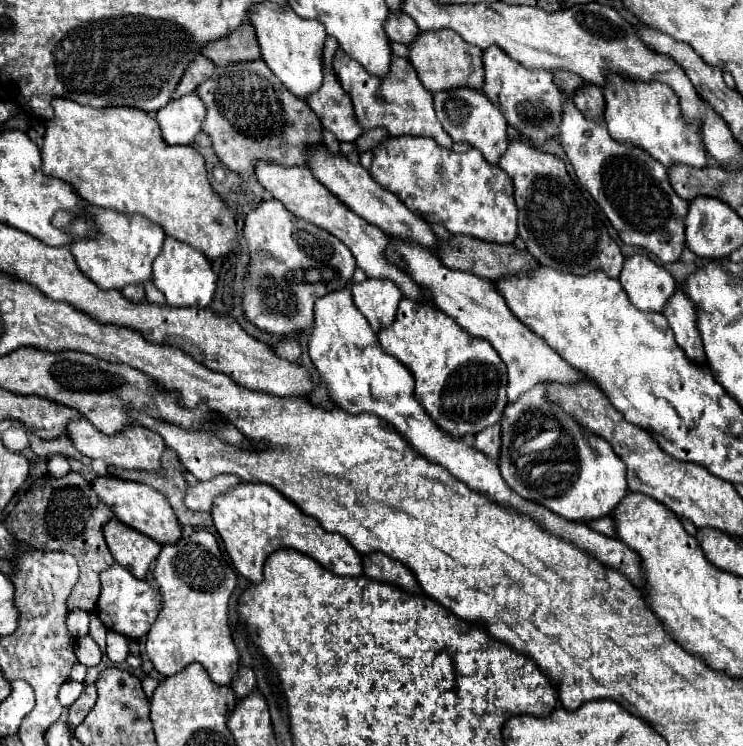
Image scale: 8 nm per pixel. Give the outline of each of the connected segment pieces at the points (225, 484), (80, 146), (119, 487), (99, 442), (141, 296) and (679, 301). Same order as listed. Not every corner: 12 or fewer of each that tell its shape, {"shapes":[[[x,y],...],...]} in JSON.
{"shapes":[[[217,475],[189,485],[185,505],[191,511],[211,511],[221,491],[241,481],[235,475]],[[55,99],[45,175],[209,261],[235,213],[133,107]],[[97,477],[115,517],[159,545],[179,541],[167,499],[153,487]],[[73,419],[67,437],[89,459],[123,469],[161,469],[161,435],[129,423],[105,435]],[[129,285],[121,291],[129,301],[145,301],[143,285]],[[681,289],[669,299],[665,317],[677,345],[695,363],[705,351],[695,327],[693,303]]]}

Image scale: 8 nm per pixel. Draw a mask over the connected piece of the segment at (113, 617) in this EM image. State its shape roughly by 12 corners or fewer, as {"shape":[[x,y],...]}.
{"shape":[[119,563],[101,573],[97,615],[131,641],[161,611],[159,589]]}

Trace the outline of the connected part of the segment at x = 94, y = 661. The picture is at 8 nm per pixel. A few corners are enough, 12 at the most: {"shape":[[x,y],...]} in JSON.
{"shape":[[89,635],[77,639],[75,653],[87,667],[99,665],[101,651]]}

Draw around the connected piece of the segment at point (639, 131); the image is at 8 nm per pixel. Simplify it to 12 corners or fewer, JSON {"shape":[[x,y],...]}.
{"shape":[[605,73],[605,125],[661,165],[705,167],[675,91]]}

